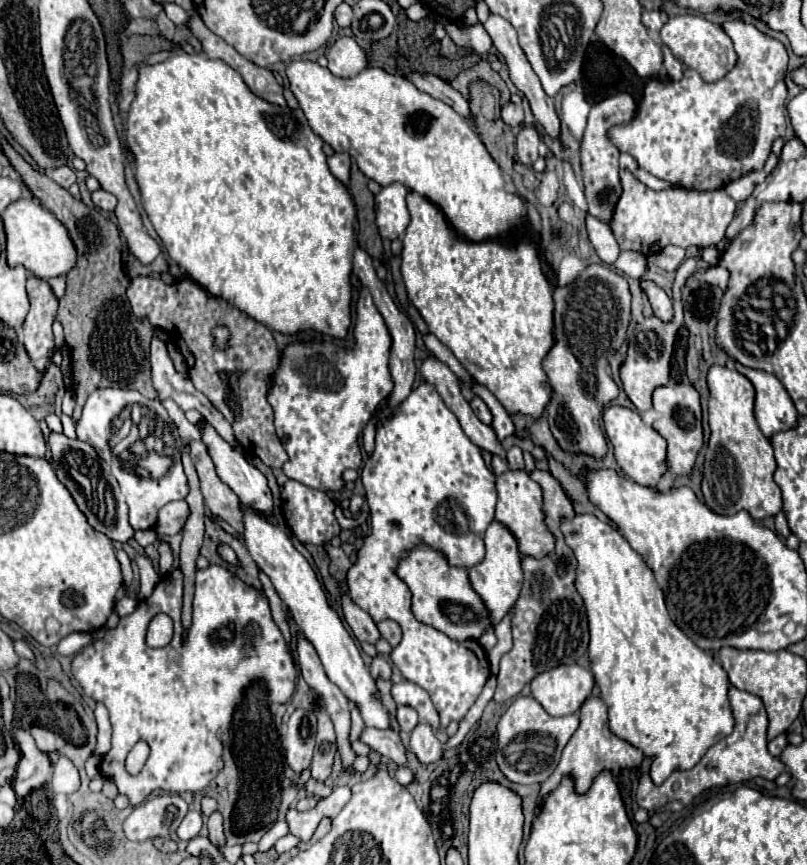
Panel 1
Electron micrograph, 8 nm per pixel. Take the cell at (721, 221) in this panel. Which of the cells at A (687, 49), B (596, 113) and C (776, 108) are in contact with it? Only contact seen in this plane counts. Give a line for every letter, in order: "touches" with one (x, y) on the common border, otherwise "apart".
A: apart
B: touches (619, 195)
C: touches (699, 190)

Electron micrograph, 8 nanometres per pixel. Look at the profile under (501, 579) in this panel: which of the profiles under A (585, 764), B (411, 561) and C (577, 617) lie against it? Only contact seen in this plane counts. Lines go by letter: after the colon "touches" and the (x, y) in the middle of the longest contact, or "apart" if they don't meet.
A: apart
B: touches (480, 597)
C: touches (522, 582)

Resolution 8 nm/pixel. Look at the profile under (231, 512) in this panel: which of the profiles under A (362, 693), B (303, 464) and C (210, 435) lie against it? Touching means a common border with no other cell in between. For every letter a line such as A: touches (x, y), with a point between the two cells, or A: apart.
A: touches (243, 520)
B: apart
C: touches (220, 477)

